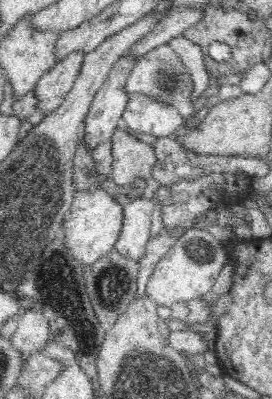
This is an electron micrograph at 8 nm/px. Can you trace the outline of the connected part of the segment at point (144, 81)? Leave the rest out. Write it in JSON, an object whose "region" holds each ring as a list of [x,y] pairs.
{"region":[[[169,44],[157,45],[151,52],[140,56],[124,86],[127,95],[145,94],[155,101],[172,105],[184,119],[190,119],[190,114],[194,113],[193,81],[190,79],[189,69],[185,69],[185,61],[181,60]]]}

